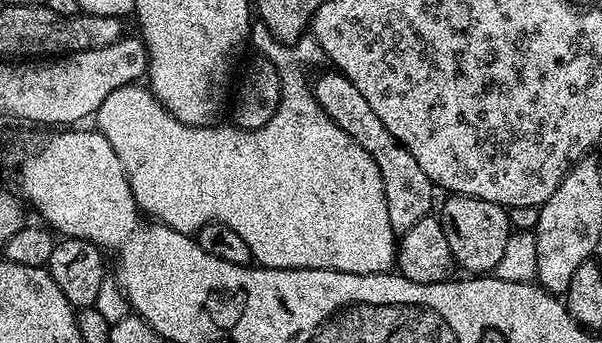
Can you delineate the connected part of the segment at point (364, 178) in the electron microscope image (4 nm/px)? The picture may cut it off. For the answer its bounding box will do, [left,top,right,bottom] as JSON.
[94,21,398,275]

